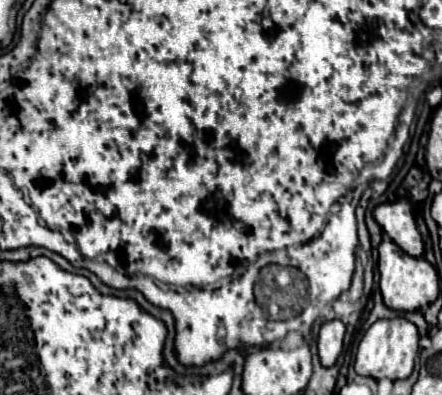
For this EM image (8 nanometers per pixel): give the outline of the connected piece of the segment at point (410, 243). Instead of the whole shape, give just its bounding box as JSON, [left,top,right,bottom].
[374,199,424,257]

